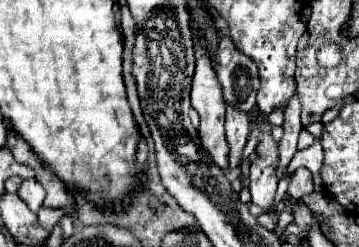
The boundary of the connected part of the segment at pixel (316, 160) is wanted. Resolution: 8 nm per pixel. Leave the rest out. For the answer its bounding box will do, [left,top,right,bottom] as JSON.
[284,142,323,176]

